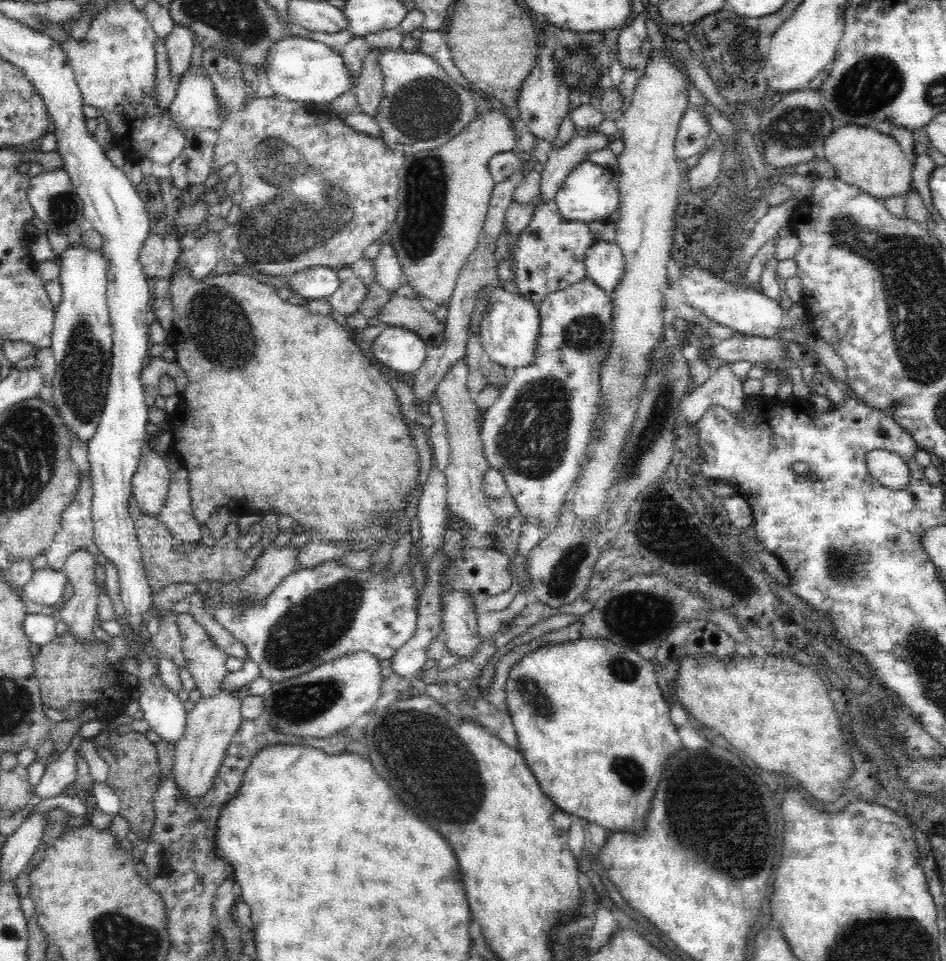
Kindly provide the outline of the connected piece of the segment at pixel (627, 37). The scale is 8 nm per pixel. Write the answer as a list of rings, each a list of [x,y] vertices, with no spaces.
[[[640,15],[632,24],[630,28],[622,28],[616,33],[618,58],[628,70],[633,66],[641,75],[645,64],[645,43],[646,35],[646,20],[645,16]]]

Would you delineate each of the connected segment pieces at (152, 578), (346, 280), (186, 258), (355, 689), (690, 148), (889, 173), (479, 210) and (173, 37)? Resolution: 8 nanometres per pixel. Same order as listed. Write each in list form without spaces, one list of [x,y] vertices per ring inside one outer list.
[[[133,497],[129,499],[128,511],[133,518],[136,538],[138,545],[140,545],[140,555],[142,555],[145,575],[147,576],[147,582],[150,585],[150,594],[152,594],[152,598],[154,592],[157,593],[167,586],[170,586],[170,584],[188,583],[196,585],[198,582],[202,581],[208,581],[209,583],[217,581],[220,584],[224,584],[226,582],[238,581],[246,576],[250,570],[252,570],[256,559],[261,556],[260,552],[262,552],[262,548],[264,548],[264,546],[270,546],[272,542],[272,538],[268,538],[268,532],[264,532],[264,538],[262,537],[262,540],[257,546],[254,546],[248,551],[240,551],[236,547],[239,537],[238,526],[236,525],[238,516],[235,516],[235,514],[231,514],[231,521],[228,523],[224,536],[216,541],[215,545],[206,547],[201,545],[200,542],[187,543],[174,539],[174,537],[172,537],[172,533],[168,530],[168,527],[166,527],[166,525],[159,518],[148,516],[140,510]]]
[[[352,268],[339,269],[336,275],[338,275],[338,289],[327,299],[331,308],[347,316],[361,309],[367,288]]]
[[[207,233],[202,240],[198,240],[193,248],[183,249],[177,258],[175,268],[187,268],[191,275],[196,279],[206,278],[213,272],[214,267],[220,261],[219,246],[222,245],[222,241],[219,243],[217,233]]]
[[[366,651],[348,653],[344,654],[343,657],[336,657],[331,661],[321,663],[311,671],[298,675],[296,678],[272,683],[271,687],[263,694],[262,711],[270,726],[275,726],[276,733],[306,738],[310,736],[316,739],[328,738],[336,733],[345,734],[347,728],[352,726],[357,718],[379,706],[381,682],[382,674],[380,673],[379,662],[372,657],[372,654],[366,653]]]
[[[691,105],[679,122],[677,137],[675,138],[677,160],[685,161],[686,158],[702,152],[708,138],[708,130],[710,130],[708,123]]]
[[[848,124],[834,129],[823,142],[820,154],[832,164],[840,180],[861,188],[874,198],[882,200],[905,195],[911,189],[913,161],[906,158],[897,140],[874,127]]]
[[[494,111],[487,117],[478,116],[475,121],[465,126],[459,135],[442,146],[405,155],[404,164],[397,176],[397,217],[387,236],[389,244],[394,248],[405,283],[416,291],[416,298],[422,300],[421,304],[428,313],[434,314],[435,310],[442,306],[448,308],[462,267],[478,248],[486,220],[488,200],[494,186],[486,166],[488,160],[498,152],[508,152],[514,148],[516,133],[510,127],[510,121],[502,113]]]
[[[175,25],[166,36],[165,47],[171,80],[179,85],[184,72],[190,68],[190,55],[194,48],[195,37],[186,26]]]

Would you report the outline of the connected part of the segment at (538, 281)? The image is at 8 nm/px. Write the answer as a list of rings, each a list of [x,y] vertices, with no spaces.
[[[528,170],[522,178],[522,182],[515,188],[513,196],[514,202],[524,207],[532,209],[532,218],[530,222],[512,236],[508,244],[508,261],[512,261],[512,273],[514,273],[514,288],[521,296],[538,304],[547,294],[552,292],[562,292],[574,282],[586,277],[584,254],[588,248],[593,245],[594,239],[584,222],[570,222],[561,218],[559,208],[554,198],[543,200],[539,196],[541,173],[535,170]]]

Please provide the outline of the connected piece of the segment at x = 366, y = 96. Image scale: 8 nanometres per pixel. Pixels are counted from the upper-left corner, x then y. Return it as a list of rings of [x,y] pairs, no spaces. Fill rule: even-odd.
[[[370,47],[368,56],[363,60],[356,88],[353,90],[362,113],[371,117],[376,116],[377,108],[380,106],[380,95],[384,92],[383,74],[379,62],[385,50],[384,47]]]

